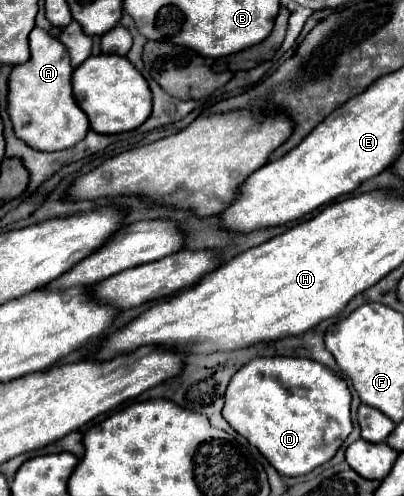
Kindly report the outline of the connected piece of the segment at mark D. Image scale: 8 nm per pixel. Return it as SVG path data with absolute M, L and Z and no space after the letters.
M256 358L244 364L232 378L226 390L226 404L222 410L230 426L242 434L260 454L278 470L280 476L302 476L334 458L344 438L352 432L350 418L350 390L348 384L324 368L324 364L308 358Z

